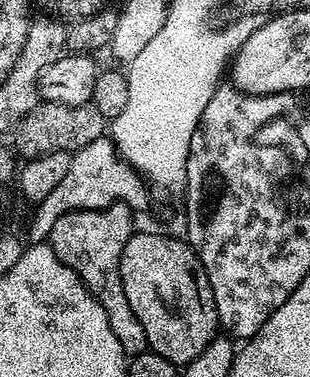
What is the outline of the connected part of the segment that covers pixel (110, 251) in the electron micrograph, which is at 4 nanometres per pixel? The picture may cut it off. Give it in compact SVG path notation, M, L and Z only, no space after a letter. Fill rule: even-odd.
M113 203L96 211L66 211L52 225L49 238L53 253L57 253L57 257L81 277L89 293L97 297L101 309L105 309L109 329L113 329L117 341L121 341L124 355L128 357L148 350L145 329L141 329L141 321L137 321L137 313L133 313L125 297L125 285L121 285L121 253L131 236L136 234L134 217L132 209L124 203Z

